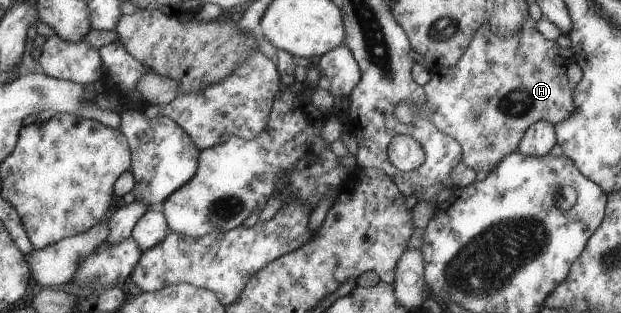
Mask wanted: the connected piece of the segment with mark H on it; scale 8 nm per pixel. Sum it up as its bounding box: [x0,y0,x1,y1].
[423,24,576,173]

